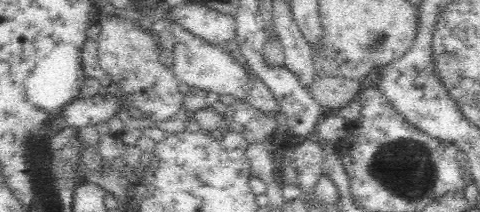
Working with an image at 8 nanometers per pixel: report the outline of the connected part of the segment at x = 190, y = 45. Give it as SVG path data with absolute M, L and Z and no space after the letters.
M170 22L168 31L174 35L173 65L171 71L174 73L176 80L180 84L188 84L190 87L201 88L216 92L220 96L230 94L237 101L244 102L246 92L250 90L252 82L256 77L252 73L248 73L248 68L243 62L237 62L234 57L222 46L216 46L206 42L203 38L194 36L184 27L176 23Z

